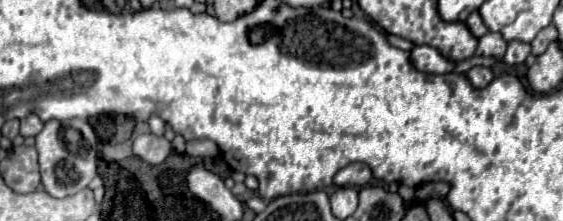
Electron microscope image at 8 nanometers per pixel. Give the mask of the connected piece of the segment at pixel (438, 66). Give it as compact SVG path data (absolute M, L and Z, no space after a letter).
M415 44L409 52L409 62L419 70L419 72L431 72L431 74L447 74L453 70L453 62L443 58L433 46L427 44Z

